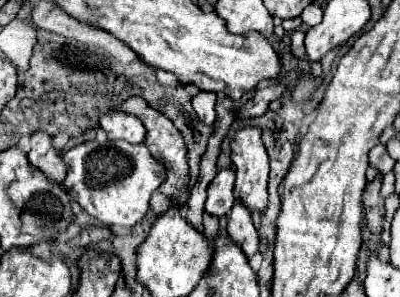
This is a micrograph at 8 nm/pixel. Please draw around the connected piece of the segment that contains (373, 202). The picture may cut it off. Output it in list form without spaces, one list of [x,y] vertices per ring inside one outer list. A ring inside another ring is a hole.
[[[376,175],[364,193],[364,215],[366,215],[366,227],[374,233],[374,235],[382,235],[382,225],[384,225],[384,197],[380,195],[380,187],[382,187],[382,177],[384,175]]]

